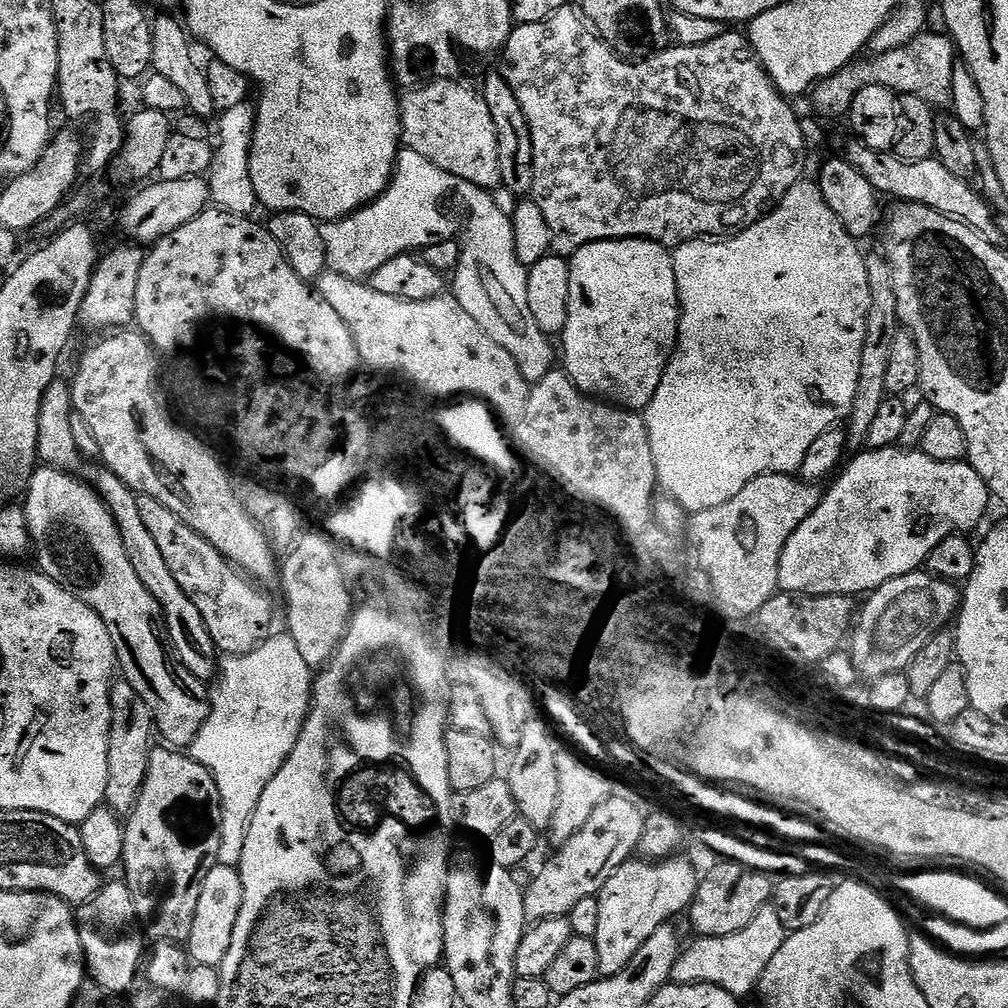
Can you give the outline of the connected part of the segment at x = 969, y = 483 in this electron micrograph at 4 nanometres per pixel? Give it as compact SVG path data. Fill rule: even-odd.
M899 446L864 450L853 456L856 457L853 460L851 457L831 481L832 489L821 495L814 514L790 534L782 550L778 578L785 593L853 598L871 594L890 582L890 578L923 569L934 546L948 536L968 534L983 522L988 512L990 493L986 482L967 462L938 462L922 450L905 450Z

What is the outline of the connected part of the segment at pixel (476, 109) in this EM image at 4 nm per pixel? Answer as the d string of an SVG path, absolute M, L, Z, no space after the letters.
M433 80L409 89L400 103L401 143L447 173L494 190L501 185L498 134L483 95L458 80Z

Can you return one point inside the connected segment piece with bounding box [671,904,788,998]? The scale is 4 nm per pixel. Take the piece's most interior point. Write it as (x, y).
(735, 963)

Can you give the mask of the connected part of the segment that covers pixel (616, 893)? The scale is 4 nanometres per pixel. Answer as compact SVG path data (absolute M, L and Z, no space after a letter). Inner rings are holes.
M633 858L608 879L598 897L598 930L594 937L601 977L621 972L658 926L675 921L679 912L681 915L691 908L698 872L696 876L695 866L680 859L653 862L647 858Z

